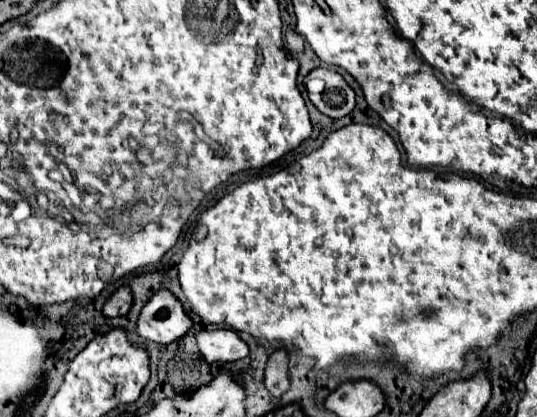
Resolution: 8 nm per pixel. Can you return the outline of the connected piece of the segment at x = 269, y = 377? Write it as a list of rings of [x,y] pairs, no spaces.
[[[276,349],[266,367],[266,389],[272,393],[272,397],[282,397],[284,391],[288,391],[290,381],[288,381],[288,351],[286,349]]]

